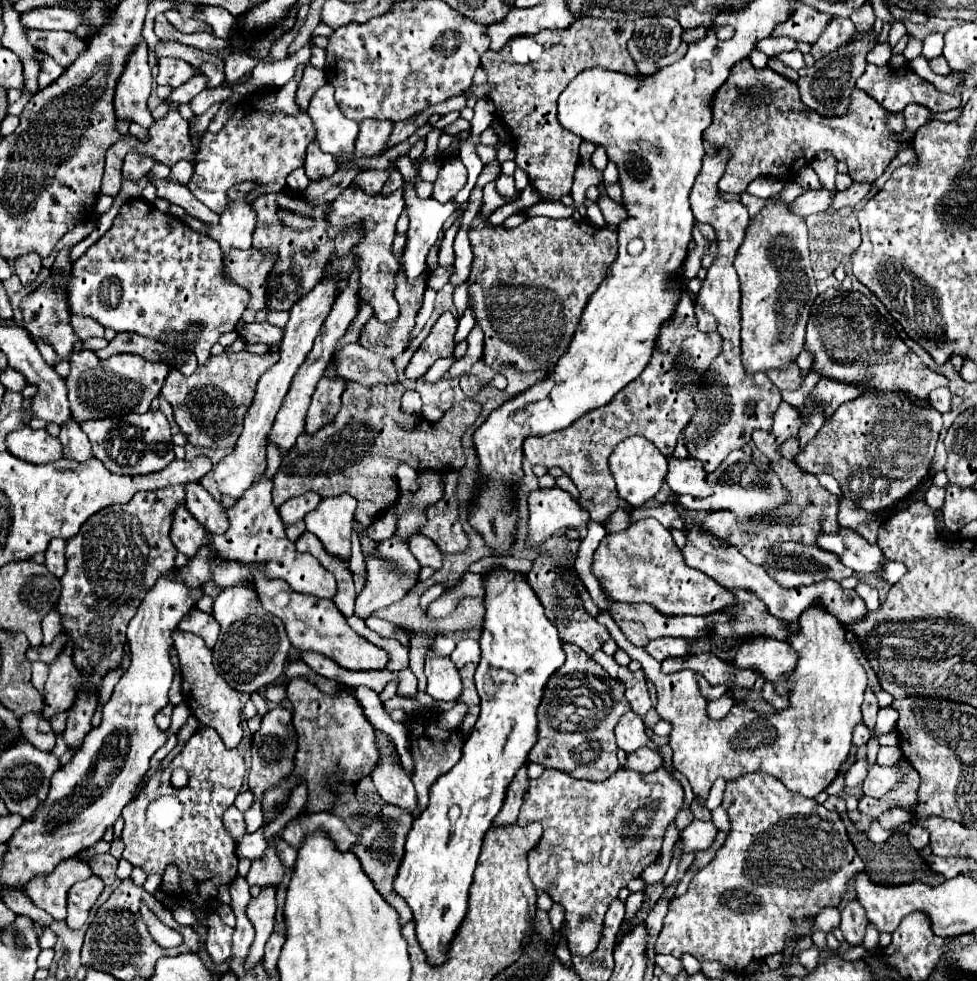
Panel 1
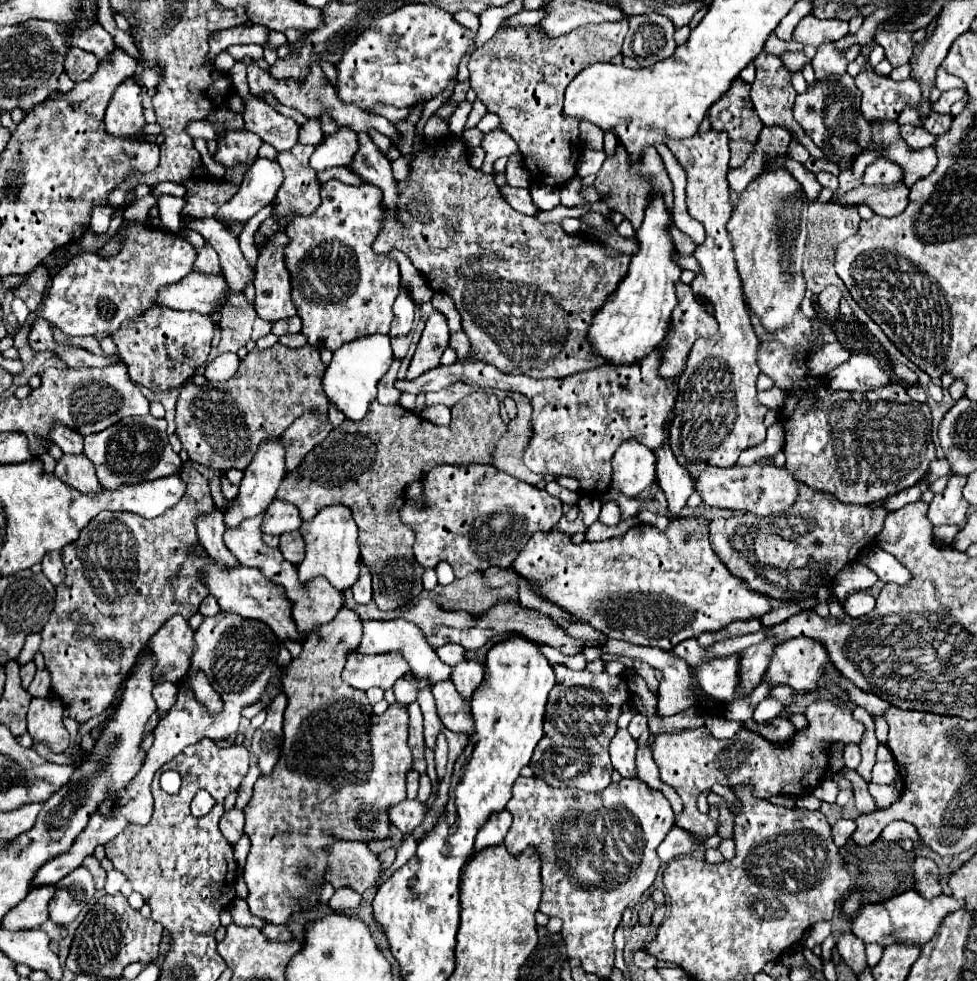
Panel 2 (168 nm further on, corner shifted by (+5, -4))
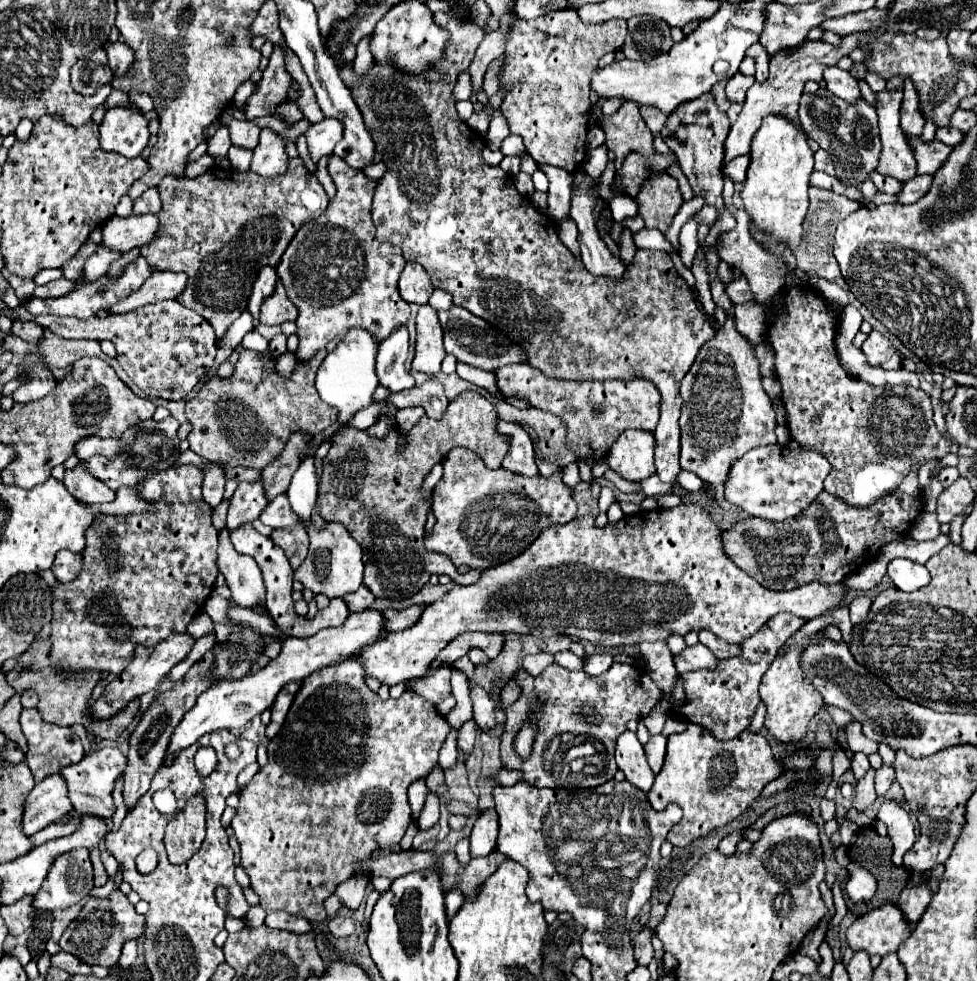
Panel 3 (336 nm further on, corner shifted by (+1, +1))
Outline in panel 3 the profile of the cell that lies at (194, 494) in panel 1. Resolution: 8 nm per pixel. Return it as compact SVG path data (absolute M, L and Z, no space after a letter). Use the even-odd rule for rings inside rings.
M223 530L219 536L217 554L219 554L217 566L227 580L233 604L251 610L255 606L261 606L265 598L265 584L263 584L261 570L253 558L239 554L231 546L227 530Z

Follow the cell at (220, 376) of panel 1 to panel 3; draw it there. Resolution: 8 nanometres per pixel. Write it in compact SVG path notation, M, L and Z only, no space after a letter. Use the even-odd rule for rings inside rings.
M243 350L233 376L225 380L211 378L203 384L197 398L187 404L187 420L193 426L187 436L191 450L209 462L263 470L281 454L291 434L323 434L337 422L339 414L333 406L327 406L315 390L315 374L325 356L327 350L319 350L313 360L297 362L289 378L281 378L275 370L271 376L263 376L263 366L271 360L269 350L263 354Z

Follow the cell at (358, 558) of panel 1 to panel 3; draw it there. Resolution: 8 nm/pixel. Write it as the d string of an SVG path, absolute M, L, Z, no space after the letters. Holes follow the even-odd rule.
M361 586L357 592L345 596L345 602L347 602L349 612L363 612L363 610L371 608L369 604L373 604L373 600L375 600L375 596L365 586Z

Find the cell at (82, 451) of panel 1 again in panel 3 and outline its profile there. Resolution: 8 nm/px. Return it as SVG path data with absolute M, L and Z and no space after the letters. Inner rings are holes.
M79 464L75 470L67 470L63 484L69 494L81 504L101 504L115 500L115 492L97 478L93 478L87 470L83 470L83 464Z

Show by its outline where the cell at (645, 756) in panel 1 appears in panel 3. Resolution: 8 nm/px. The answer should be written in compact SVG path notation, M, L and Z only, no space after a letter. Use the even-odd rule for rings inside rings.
M651 736L649 742L645 744L645 756L647 756L647 762L651 766L651 770L657 774L663 766L663 760L665 760L665 746L667 746L667 738L665 736Z

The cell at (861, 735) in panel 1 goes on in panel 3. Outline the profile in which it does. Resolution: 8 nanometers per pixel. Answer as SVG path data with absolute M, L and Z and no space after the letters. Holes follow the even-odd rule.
M855 754L851 760L851 770L855 774L855 780L861 780L869 770L869 760L865 754Z

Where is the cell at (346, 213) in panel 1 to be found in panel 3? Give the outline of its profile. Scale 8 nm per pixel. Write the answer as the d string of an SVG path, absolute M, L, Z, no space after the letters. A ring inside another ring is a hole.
M335 154L329 156L329 174L337 186L337 196L319 218L307 222L295 234L277 266L277 276L299 310L295 320L295 334L299 336L297 360L311 360L339 332L355 326L371 330L383 342L395 326L403 326L409 318L409 304L397 290L397 280L405 266L403 252L387 248L389 242L377 240L371 220L377 182L365 178L361 170L351 170Z

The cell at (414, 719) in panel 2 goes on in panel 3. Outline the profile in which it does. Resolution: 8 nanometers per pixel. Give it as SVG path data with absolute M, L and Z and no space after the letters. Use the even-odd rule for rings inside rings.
M435 766L431 770L431 774L425 778L425 784L427 784L429 792L435 792L435 796L439 796L439 798L443 798L447 794L447 786L443 780L443 768L441 766Z

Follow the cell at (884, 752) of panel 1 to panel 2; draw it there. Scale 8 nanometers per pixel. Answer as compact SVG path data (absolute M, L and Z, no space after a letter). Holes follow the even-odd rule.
M877 761L871 775L873 775L871 777L873 783L891 783L897 777L897 767L895 767L893 761L887 761L887 763Z

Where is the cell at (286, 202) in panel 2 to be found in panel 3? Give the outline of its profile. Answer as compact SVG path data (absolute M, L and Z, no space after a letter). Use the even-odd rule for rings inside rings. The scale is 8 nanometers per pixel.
M289 158L289 168L283 178L265 178L250 170L237 172L233 168L211 168L197 178L179 180L175 176L165 176L157 190L163 202L163 210L159 214L159 236L141 246L141 256L147 258L151 270L187 274L187 286L183 294L179 294L177 302L207 318L207 322L215 328L217 338L221 338L231 322L247 308L255 274L259 274L263 266L275 268L297 230L303 228L303 222L319 218L329 202L323 186L313 174L309 174L301 158Z

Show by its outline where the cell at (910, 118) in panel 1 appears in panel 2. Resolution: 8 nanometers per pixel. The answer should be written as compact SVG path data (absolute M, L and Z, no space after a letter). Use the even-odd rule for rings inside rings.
M931 113L931 115L925 115L925 117L921 119L921 127L923 127L927 133L931 133L931 135L943 135L943 133L947 133L949 127L951 127L949 121L953 121L953 117L941 115L941 113Z

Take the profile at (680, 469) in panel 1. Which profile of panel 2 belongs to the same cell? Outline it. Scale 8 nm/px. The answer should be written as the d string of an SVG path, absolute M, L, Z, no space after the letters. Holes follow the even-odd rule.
M755 461L749 467L707 467L699 473L699 479L693 479L695 493L701 495L703 505L715 509L737 509L751 511L755 515L777 515L791 507L797 497L797 479L775 465Z

